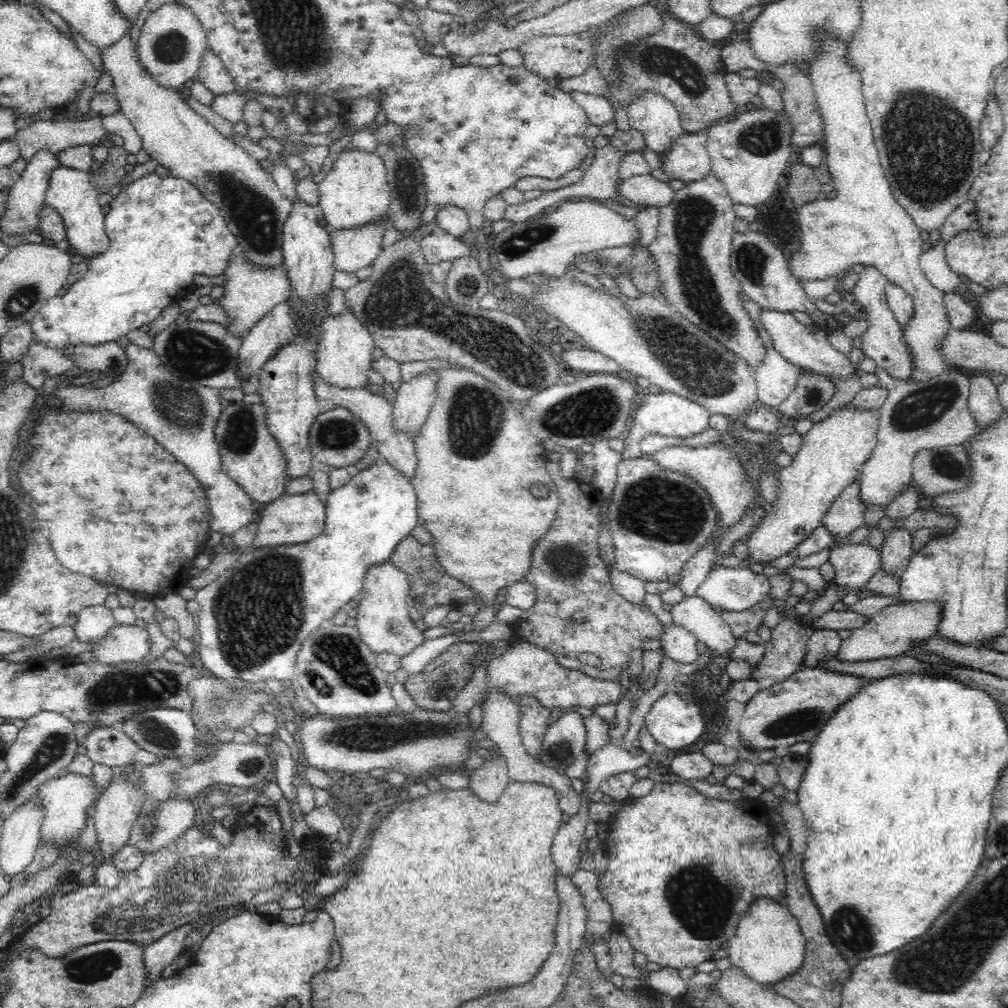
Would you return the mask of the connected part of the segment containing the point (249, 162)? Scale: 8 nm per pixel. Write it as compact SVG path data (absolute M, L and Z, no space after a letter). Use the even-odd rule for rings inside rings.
M130 30L126 31L125 38L110 47L108 51L101 53L100 60L104 68L103 72L108 73L114 81L111 90L116 95L121 112L130 119L132 126L140 135L143 149L160 166L164 166L168 172L173 173L174 177L188 180L220 209L226 226L236 237L238 248L243 252L243 258L247 258L246 262L258 266L281 265L282 267L284 265L284 255L281 251L283 224L286 224L286 218L290 216L290 201L277 187L273 176L263 167L263 163L256 161L240 146L214 129L202 115L198 115L186 103L180 91L159 86L152 76L143 70L137 48L130 35Z

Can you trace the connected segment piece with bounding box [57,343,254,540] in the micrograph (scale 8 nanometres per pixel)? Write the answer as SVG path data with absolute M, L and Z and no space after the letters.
M131 344L126 351L126 372L113 383L102 388L64 384L58 388L57 396L70 409L88 412L95 409L113 409L120 413L144 433L164 444L174 452L186 468L192 468L197 480L205 486L210 506L210 531L219 532L227 540L240 528L252 523L254 506L246 492L235 483L221 467L221 454L215 441L215 421L222 412L224 403L213 388L194 381L181 380L164 368L160 357L152 350Z

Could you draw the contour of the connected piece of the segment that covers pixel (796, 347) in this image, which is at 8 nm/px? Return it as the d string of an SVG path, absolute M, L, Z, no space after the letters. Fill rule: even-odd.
M763 308L760 316L764 333L772 337L774 348L788 362L795 364L800 369L807 369L820 375L834 377L836 381L847 379L853 370L850 359L838 352L827 339L828 333L818 326L804 326L791 315L790 312L778 312L777 310Z

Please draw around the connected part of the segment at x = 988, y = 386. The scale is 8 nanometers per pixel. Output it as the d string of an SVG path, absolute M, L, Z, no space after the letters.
M975 375L970 379L968 410L978 424L978 430L993 421L1001 412L997 386L992 384L990 377Z

